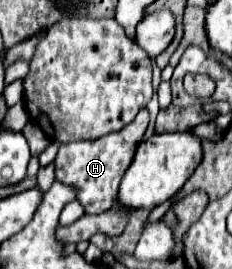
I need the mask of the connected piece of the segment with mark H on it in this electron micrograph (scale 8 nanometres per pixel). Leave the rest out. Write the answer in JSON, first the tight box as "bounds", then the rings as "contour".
{"bounds":[54,108,150,214],"contour":[[[144,108],[134,118],[134,122],[130,122],[118,132],[106,134],[94,142],[70,142],[60,146],[58,156],[54,160],[54,172],[56,172],[54,180],[76,190],[76,200],[84,206],[86,214],[102,214],[114,206],[114,202],[118,200],[120,180],[134,158],[136,146],[142,142],[148,122],[150,122],[150,114]]]}

